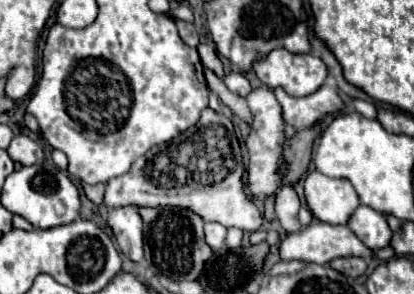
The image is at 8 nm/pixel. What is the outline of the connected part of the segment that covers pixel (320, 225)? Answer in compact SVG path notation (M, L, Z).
M321 220L311 222L297 234L287 234L281 240L279 250L283 260L303 260L303 262L315 262L315 264L329 264L333 258L345 258L345 256L375 258L375 252L367 248L347 226L331 226Z

